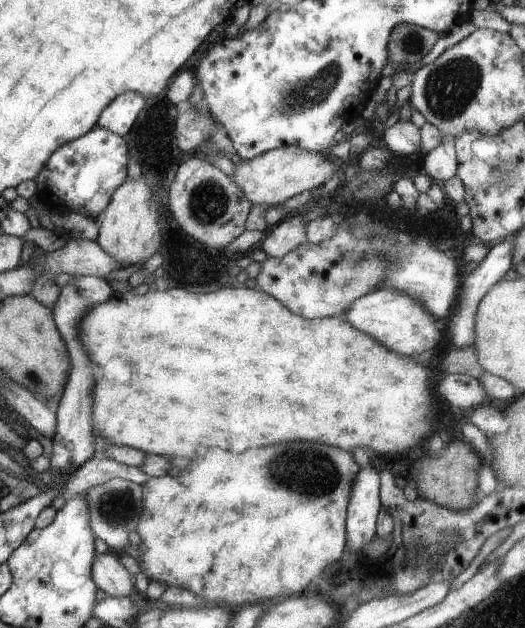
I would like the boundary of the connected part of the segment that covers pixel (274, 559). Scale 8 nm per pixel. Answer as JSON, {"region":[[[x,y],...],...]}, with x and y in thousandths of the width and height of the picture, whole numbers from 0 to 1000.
{"region":[[[594,704],[522,707],[507,713],[488,713],[488,717],[480,713],[476,720],[465,720],[465,723],[442,723],[419,713],[400,713],[392,723],[392,717],[385,713],[385,720],[377,720],[377,726],[362,731],[362,737],[347,745],[339,756],[286,760],[278,768],[270,768],[270,820],[259,841],[259,849],[269,858],[269,866],[263,868],[269,887],[269,893],[263,892],[267,911],[286,927],[316,930],[316,936],[354,936],[370,943],[392,963],[430,959],[432,967],[440,970],[455,970],[467,962],[528,957],[530,952],[560,951],[590,943],[596,922],[650,890],[651,879],[657,879],[663,860],[657,833],[663,826],[665,791],[674,764],[680,763],[682,748],[686,742],[678,739],[667,720],[613,710],[613,707],[594,707]]]}

